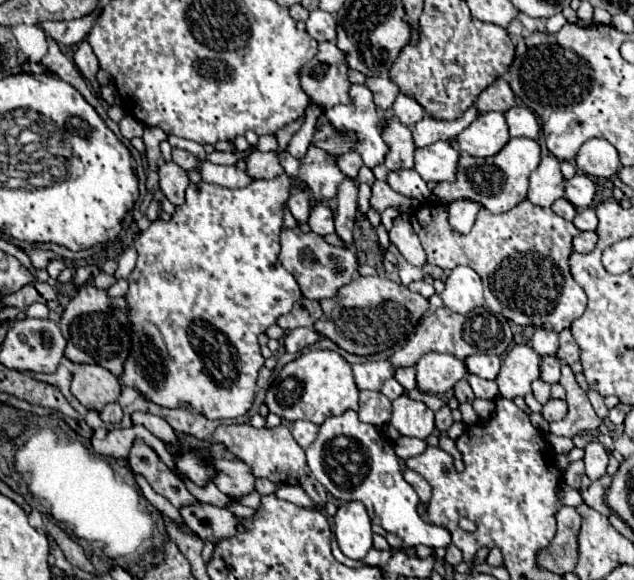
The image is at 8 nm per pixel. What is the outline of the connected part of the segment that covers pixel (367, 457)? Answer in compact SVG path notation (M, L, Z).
M354 410L326 418L318 438L306 448L306 456L312 474L334 498L364 502L372 524L380 524L386 532L396 532L406 546L426 544L442 548L450 544L452 536L444 526L432 526L420 518L418 496L402 476L394 446L372 424L360 422Z

